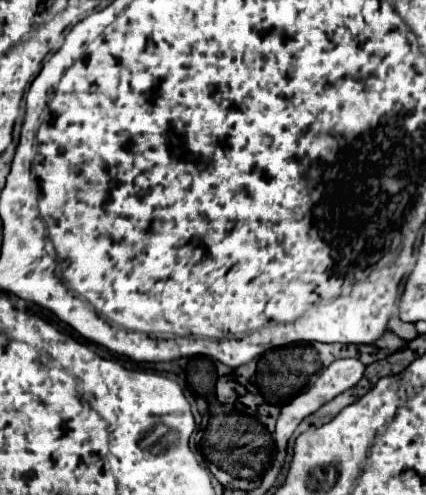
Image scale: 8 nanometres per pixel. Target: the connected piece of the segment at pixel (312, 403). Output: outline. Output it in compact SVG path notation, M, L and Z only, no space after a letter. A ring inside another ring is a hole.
M342 358L342 360L336 360L332 362L316 380L316 384L312 384L306 392L302 392L300 396L296 396L292 402L288 402L286 406L282 406L280 410L280 416L278 416L278 422L276 422L276 448L286 448L292 432L296 430L296 426L306 418L310 416L312 412L316 412L322 404L330 402L332 398L336 398L338 394L350 390L352 386L358 384L358 380L362 378L362 362L358 358Z

